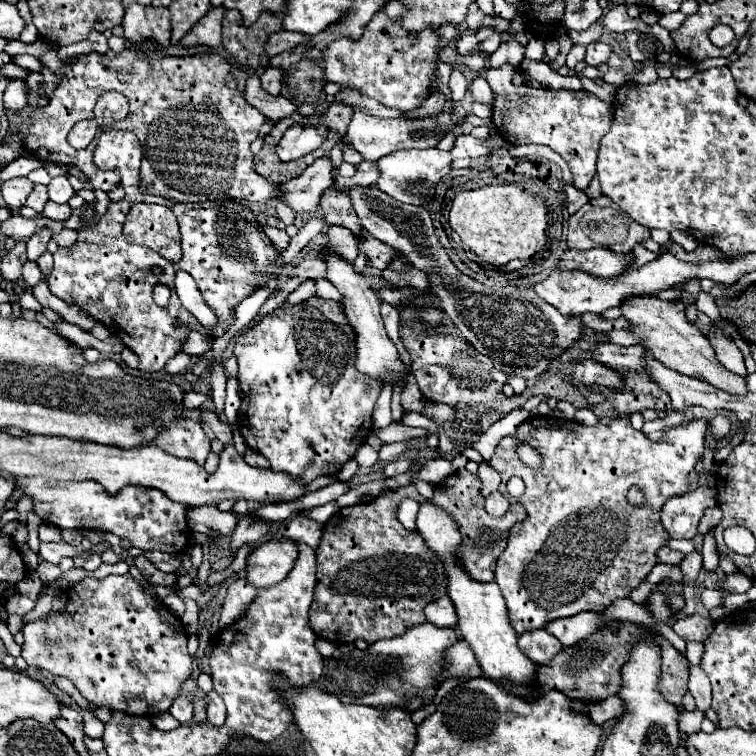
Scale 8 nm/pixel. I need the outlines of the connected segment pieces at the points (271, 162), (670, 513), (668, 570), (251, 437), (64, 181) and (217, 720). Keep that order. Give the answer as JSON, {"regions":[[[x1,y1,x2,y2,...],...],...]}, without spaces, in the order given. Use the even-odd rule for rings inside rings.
{"regions":[[[292,115,292,117,284,117,280,119,274,129,264,137,264,147,258,155,254,155,254,169,256,173,260,173,262,177,268,177,272,179,274,183,282,183,286,179,292,179,292,177,298,177,302,175,302,171,312,165,316,159,320,157,330,157,330,151,332,147,338,143,340,135,336,133,330,133,328,139,322,143,320,149,316,149,314,153,306,155,304,159,298,159,298,161,292,161,292,163,282,163,278,157,276,157,276,143,280,141,282,133,294,123,294,121,300,121,302,115]],[[709,486,698,487,682,497,672,497,662,509,662,525,672,539,694,539,704,511,717,502,716,490]],[[659,563,652,569,644,583,656,584,664,579,681,582,683,580,683,575,677,566]],[[310,297,286,313,276,309,254,329,244,335,240,333,234,345,242,389,238,429,246,445,252,451,262,453,270,461,272,471,304,477,308,483,320,475,338,475,342,465,354,457,360,445,366,443,372,431,374,403,380,395,380,383,376,379,370,381,354,367,356,335,340,311,342,309,336,301]],[[60,175,48,183,48,195,54,203,68,203,74,195,74,189,68,181,68,175]],[[210,691,210,693,206,695,206,701,208,701,208,711,206,711,206,715,208,715,208,723,220,727,220,725,224,723,224,719,226,719,224,701,220,699,220,695,218,695,216,691]]]}

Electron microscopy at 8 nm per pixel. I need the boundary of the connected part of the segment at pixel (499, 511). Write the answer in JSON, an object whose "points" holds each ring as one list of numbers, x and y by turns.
{"points":[[492,491,488,497,486,497,486,511,490,515,498,515,502,517,510,507,510,501,500,493,500,491]]}

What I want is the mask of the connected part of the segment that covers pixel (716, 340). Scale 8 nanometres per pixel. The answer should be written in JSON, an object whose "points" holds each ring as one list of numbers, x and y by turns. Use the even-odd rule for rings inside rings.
{"points":[[712,331,710,343,712,343,714,351,716,351,718,361,720,361,726,369,730,369,732,373,742,375,742,377,748,375,748,373,746,373,746,365,744,365,744,357,742,357,742,353,740,353,740,349,736,347,734,341,730,341,730,339,728,339,726,335,722,335,720,331]]}

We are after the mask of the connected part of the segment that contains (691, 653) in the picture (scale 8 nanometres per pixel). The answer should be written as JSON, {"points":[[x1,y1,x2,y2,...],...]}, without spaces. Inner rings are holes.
{"points":[[687,642,686,644,686,657,688,659,688,663,692,665,692,667,696,667,696,665,700,665,700,659,702,659,702,655,704,653,704,645,701,642]]}

